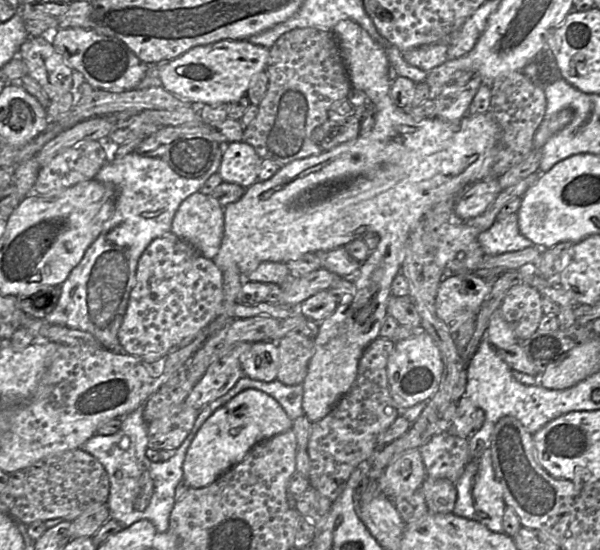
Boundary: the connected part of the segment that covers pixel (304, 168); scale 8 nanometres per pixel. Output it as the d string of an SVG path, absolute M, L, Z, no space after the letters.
M351 19L339 21L332 32L337 39L351 86L364 91L376 108L374 129L368 135L359 135L319 155L283 165L271 178L258 180L246 188L239 200L223 207L224 233L220 249L212 259L221 271L236 264L246 278L262 262L287 263L306 253L343 247L354 239L362 238L367 232L379 234L380 242L376 249L361 263L358 272L352 277L356 287L352 301L339 304L331 316L319 323L314 353L302 383L302 408L304 415L312 423L328 415L350 390L357 377L358 364L365 348L379 336L381 325L387 316L391 284L401 271L409 233L430 207L488 175L499 140L498 124L489 111L482 115L466 114L456 121L440 118L415 119L398 108L390 97L390 64L386 49Z

